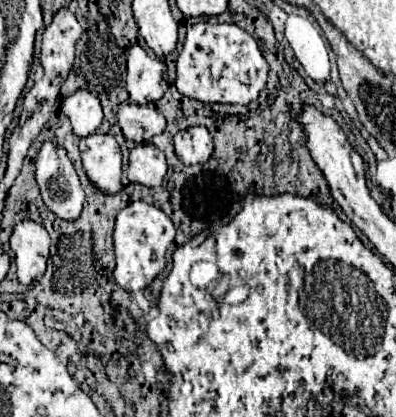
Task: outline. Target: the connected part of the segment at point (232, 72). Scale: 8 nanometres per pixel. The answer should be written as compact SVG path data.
M201 21L201 23L195 23L195 25L191 25L187 29L183 49L181 49L179 57L177 57L177 81L175 81L175 87L177 87L179 93L183 93L183 95L187 95L191 99L197 99L201 103L249 105L263 91L263 87L267 83L267 71L269 71L269 65L263 59L257 41L247 31L243 31L237 25L229 25L229 23Z

